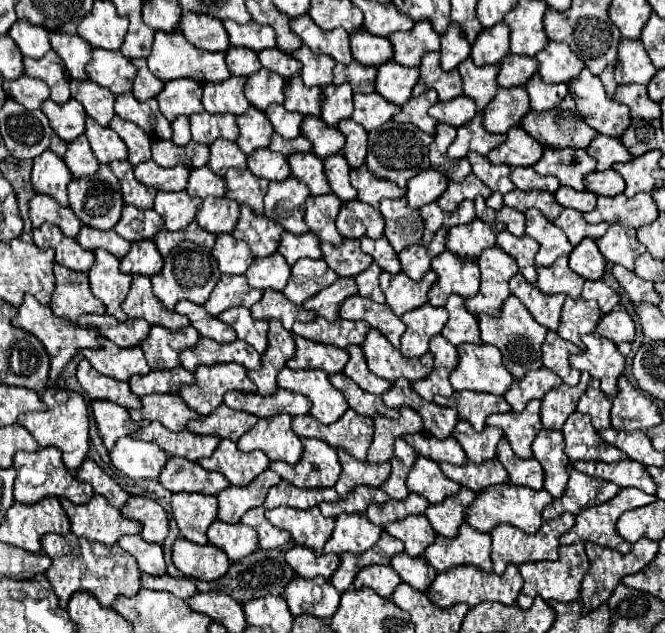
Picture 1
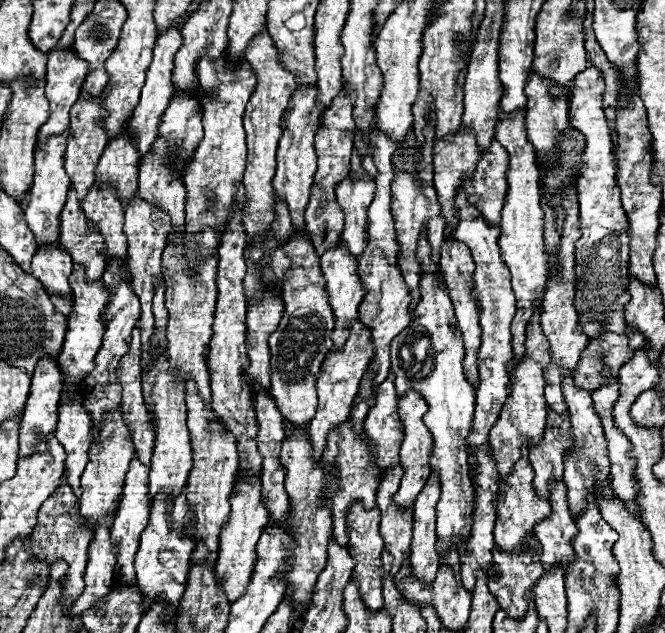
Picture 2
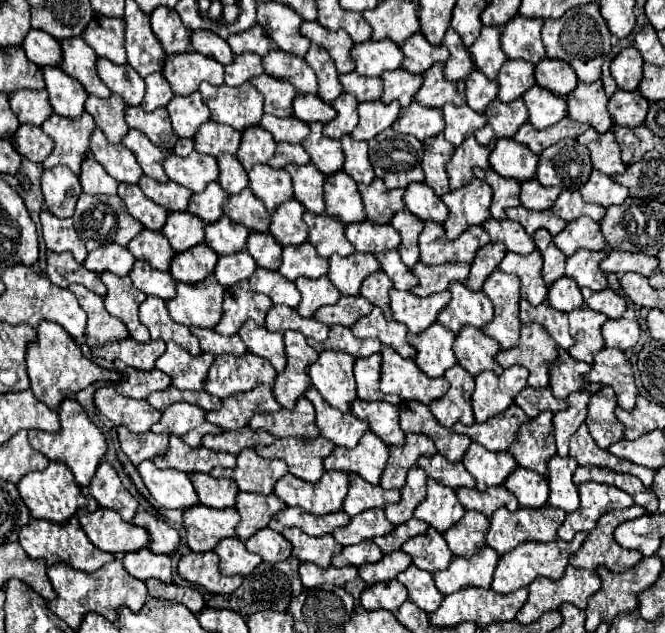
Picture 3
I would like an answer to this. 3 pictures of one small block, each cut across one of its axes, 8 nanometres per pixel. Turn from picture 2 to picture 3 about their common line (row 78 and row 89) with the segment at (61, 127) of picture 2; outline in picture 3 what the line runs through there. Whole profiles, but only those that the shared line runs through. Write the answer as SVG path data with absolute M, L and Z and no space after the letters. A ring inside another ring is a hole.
M58 66L42 68L42 74L54 112L66 118L80 116L84 112L84 102L88 98L88 92L82 88L82 84L70 78L66 72L62 72Z

